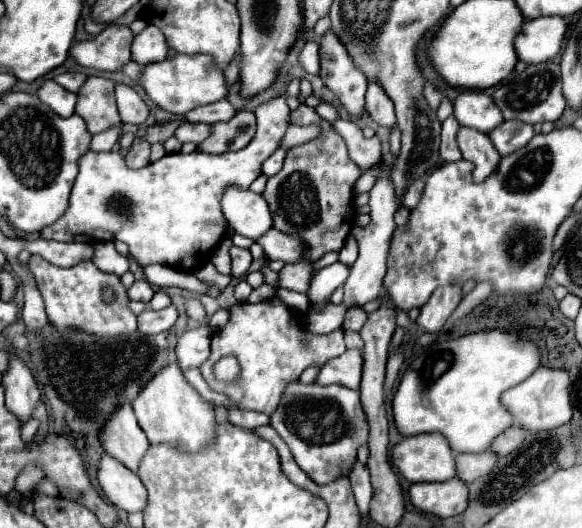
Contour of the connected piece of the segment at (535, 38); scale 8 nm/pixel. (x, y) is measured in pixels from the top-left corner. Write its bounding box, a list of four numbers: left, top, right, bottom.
[514,17,566,63]

